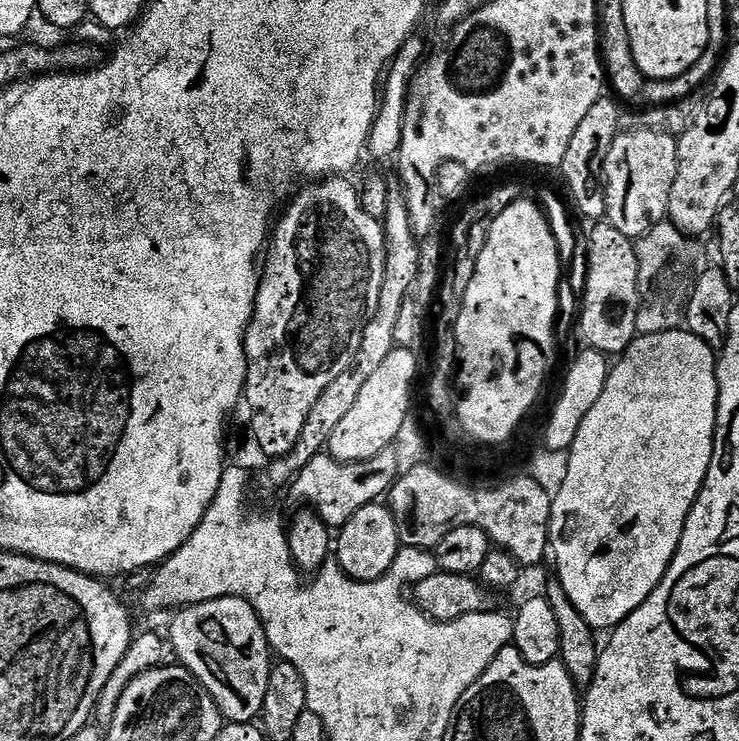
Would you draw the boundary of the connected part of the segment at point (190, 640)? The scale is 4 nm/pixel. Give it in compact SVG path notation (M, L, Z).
M227 596L226 598L218 598L217 600L207 600L205 604L194 604L187 608L179 609L175 613L176 616L172 620L172 642L170 638L170 644L176 647L176 656L181 665L187 668L192 673L197 682L205 688L206 691L214 698L214 702L220 708L220 715L224 717L225 721L234 724L247 724L249 722L256 722L261 719L264 711L264 703L266 702L266 686L270 684L270 674L272 673L272 666L274 663L273 653L268 646L268 639L264 633L264 627L260 621L260 616L252 607L248 600L243 600L237 596Z

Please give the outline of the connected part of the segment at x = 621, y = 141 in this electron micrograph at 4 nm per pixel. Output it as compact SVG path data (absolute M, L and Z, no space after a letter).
M639 128L636 132L621 132L616 136L604 163L602 181L602 194L608 207L607 223L633 242L646 236L654 226L665 223L679 161L677 137L665 130Z

